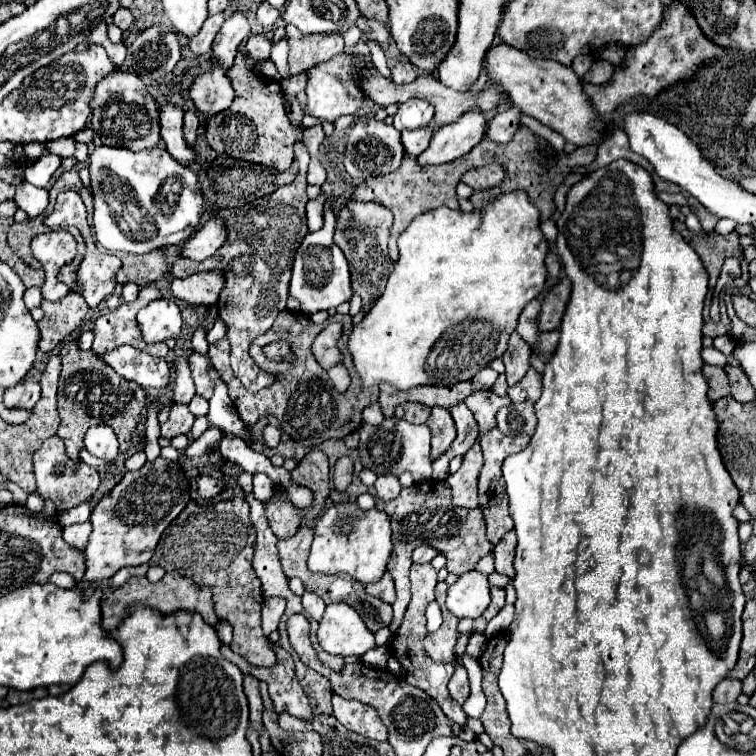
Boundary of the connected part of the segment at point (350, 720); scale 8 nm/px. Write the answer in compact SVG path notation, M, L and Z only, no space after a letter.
M335 694L333 714L347 730L355 734L363 734L373 740L387 740L387 728L383 726L379 714L371 706L363 706L361 702L351 702Z

